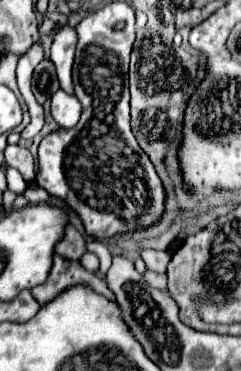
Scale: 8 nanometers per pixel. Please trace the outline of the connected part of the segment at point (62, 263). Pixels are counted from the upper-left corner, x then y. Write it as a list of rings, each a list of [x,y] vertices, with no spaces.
[[[53,255],[53,267],[49,273],[49,279],[37,287],[31,289],[31,295],[39,301],[39,305],[49,303],[51,299],[55,299],[63,289],[71,287],[71,285],[89,285],[91,289],[95,289],[97,293],[113,299],[113,293],[107,289],[103,279],[97,279],[93,273],[85,271],[85,267],[81,267],[81,263],[73,263],[69,259],[61,259],[61,255]]]

